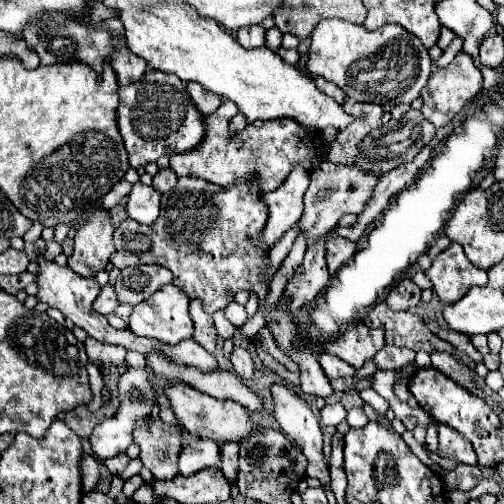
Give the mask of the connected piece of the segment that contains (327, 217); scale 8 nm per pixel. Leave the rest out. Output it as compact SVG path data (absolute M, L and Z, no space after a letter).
M315 160L311 168L311 184L305 194L305 212L301 218L301 230L307 232L307 242L313 244L319 236L327 234L339 224L345 214L361 214L375 190L379 176L365 172L359 166L337 166L329 160Z

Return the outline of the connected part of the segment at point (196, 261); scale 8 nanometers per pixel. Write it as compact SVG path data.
M195 176L179 178L177 186L161 196L161 216L155 224L143 226L135 220L125 220L115 230L115 254L111 256L111 264L119 270L137 264L159 264L169 268L173 272L173 284L183 288L191 300L201 300L207 314L223 310L239 290L253 292L259 298L261 308L271 292L271 280L277 274L269 264L271 248L267 248L267 252L259 252L259 248L255 248L255 236L259 236L259 228L263 228L265 222L267 204L263 204L259 184L255 184L255 180L217 186Z

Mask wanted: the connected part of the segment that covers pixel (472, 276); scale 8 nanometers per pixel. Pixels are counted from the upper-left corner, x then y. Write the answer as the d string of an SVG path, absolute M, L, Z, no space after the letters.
M459 244L443 250L425 274L433 282L435 294L447 304L461 300L469 288L487 284L487 272L475 268Z

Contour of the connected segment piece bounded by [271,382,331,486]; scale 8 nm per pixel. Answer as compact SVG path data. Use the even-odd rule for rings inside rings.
M273 382L271 384L271 396L273 396L273 412L275 412L275 420L279 422L281 426L281 432L287 434L289 438L293 438L293 442L301 448L301 452L307 456L309 460L309 466L307 466L307 472L305 476L313 476L317 478L321 484L329 486L331 478L329 478L329 470L327 470L327 464L323 460L323 438L321 438L321 428L319 428L319 420L315 418L315 414L311 412L309 404L299 396L295 394L293 390L289 390L287 386L283 386L281 382Z

